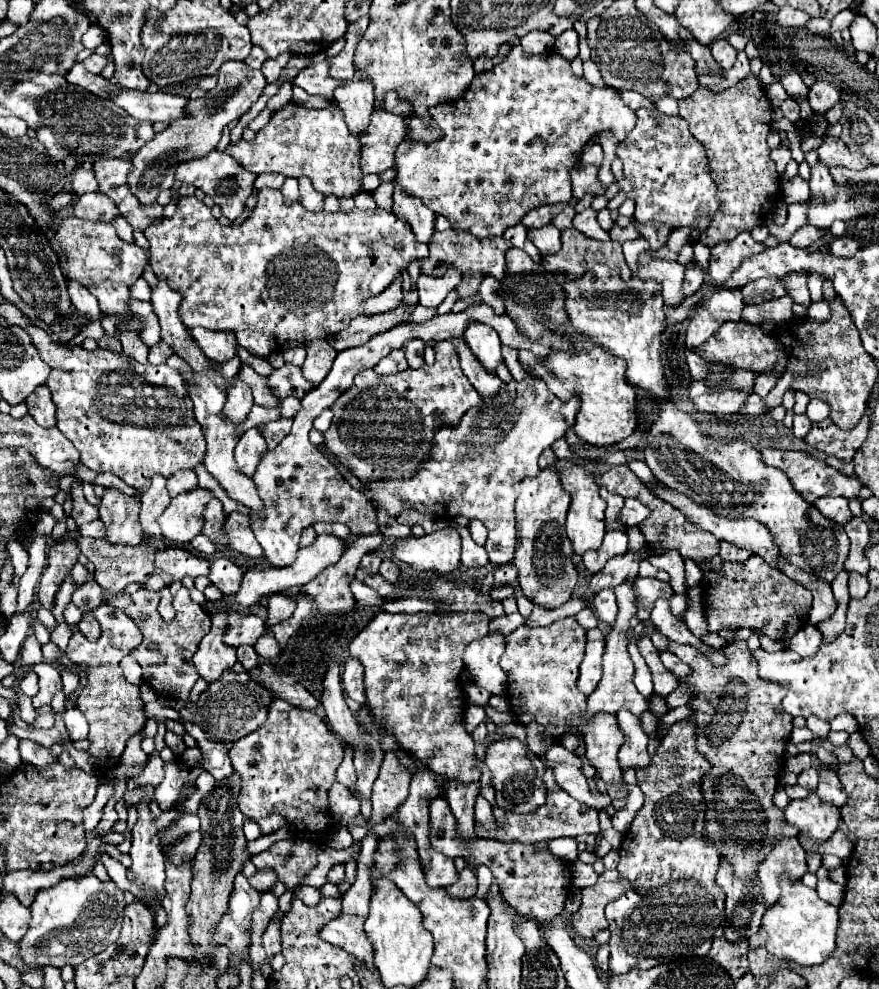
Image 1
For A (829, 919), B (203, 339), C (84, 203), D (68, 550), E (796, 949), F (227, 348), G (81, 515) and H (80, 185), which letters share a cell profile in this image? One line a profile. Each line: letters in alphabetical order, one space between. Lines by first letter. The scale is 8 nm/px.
A E
B F
C
D
G
H

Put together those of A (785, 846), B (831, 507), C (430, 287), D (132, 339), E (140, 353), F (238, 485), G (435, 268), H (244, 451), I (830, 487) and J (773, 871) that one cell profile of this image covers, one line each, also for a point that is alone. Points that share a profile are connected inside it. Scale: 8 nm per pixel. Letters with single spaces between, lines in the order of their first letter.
A J
B
C
D E
F
G
H
I

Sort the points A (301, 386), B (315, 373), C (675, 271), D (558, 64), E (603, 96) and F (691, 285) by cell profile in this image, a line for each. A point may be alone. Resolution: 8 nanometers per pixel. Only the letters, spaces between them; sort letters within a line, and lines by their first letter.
A
B
C
D E
F

